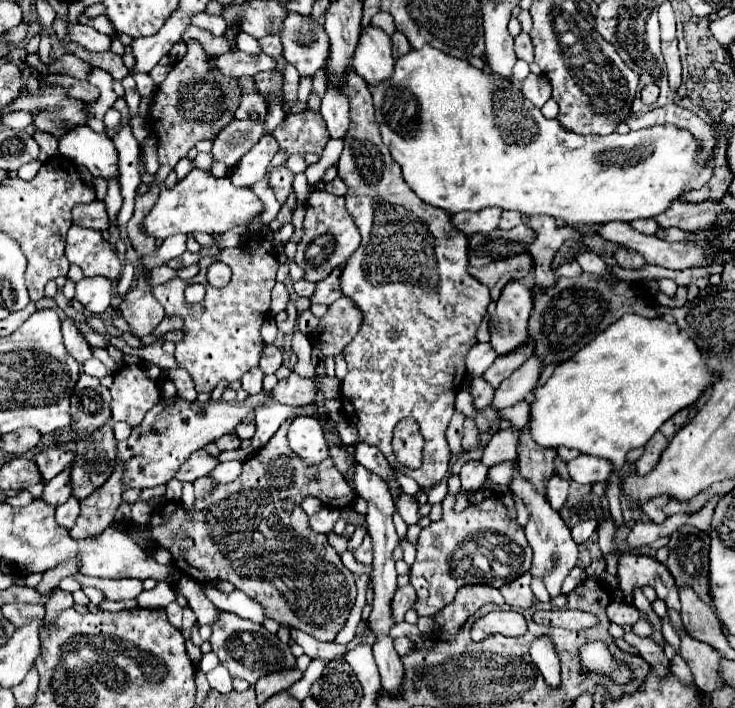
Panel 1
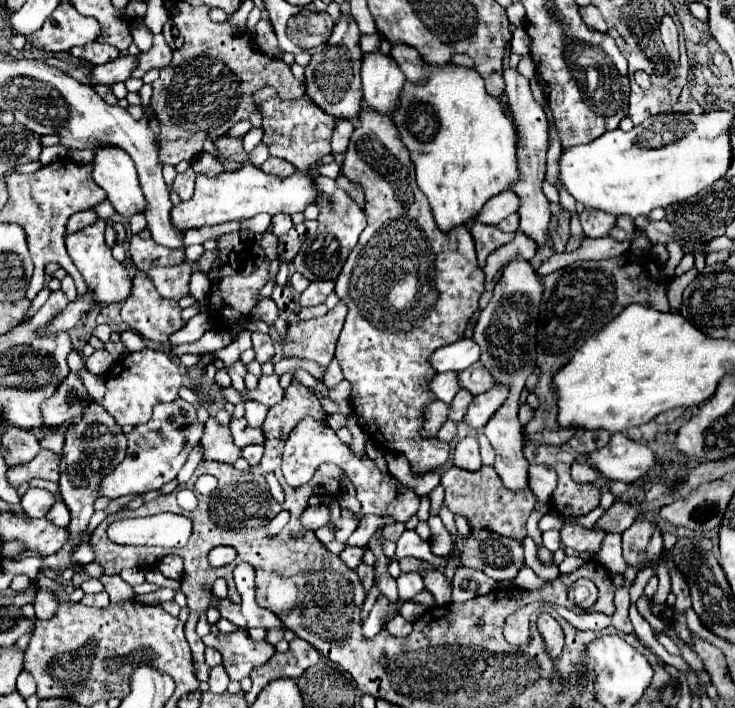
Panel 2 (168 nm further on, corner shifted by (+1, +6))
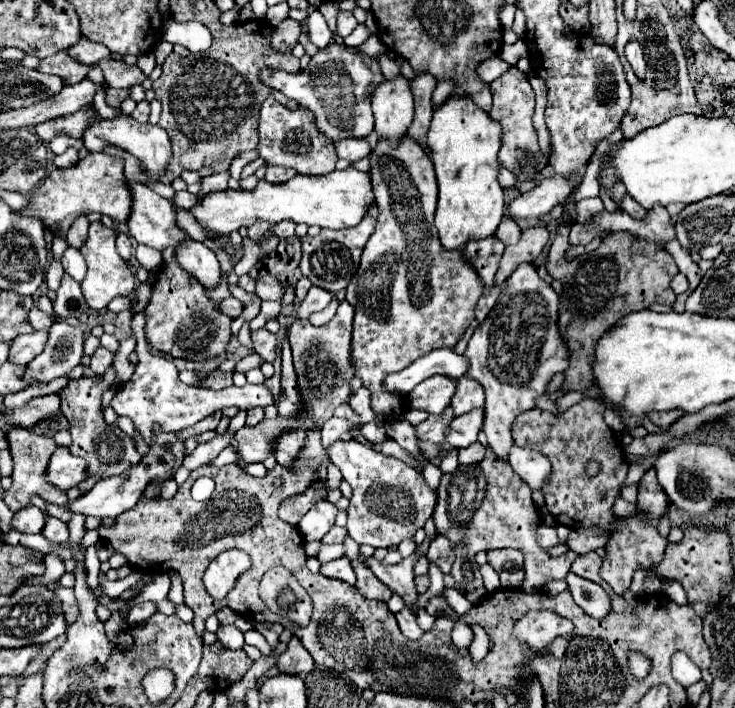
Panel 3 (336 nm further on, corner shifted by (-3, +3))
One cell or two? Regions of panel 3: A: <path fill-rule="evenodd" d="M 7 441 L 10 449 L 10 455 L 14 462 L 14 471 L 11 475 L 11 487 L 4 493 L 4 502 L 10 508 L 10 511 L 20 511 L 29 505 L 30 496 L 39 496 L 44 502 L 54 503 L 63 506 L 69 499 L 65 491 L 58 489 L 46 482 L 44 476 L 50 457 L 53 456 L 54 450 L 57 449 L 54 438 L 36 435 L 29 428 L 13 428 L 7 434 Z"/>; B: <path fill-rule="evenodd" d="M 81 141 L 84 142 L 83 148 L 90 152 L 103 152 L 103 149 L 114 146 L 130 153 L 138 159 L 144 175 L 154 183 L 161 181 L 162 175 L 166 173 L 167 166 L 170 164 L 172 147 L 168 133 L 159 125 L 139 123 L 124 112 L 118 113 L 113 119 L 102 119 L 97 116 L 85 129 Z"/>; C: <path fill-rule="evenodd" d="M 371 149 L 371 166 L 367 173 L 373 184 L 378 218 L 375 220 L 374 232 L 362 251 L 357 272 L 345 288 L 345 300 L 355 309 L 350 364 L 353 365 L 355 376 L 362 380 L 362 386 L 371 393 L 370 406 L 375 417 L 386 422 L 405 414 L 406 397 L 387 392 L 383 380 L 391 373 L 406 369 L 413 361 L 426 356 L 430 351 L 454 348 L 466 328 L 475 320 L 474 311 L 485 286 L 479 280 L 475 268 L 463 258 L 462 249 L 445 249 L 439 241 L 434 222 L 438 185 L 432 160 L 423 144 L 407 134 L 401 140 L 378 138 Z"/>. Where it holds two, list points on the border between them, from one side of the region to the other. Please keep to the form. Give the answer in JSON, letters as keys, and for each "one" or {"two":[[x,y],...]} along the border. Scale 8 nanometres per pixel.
{"A":"one","B":"one","C":"one"}

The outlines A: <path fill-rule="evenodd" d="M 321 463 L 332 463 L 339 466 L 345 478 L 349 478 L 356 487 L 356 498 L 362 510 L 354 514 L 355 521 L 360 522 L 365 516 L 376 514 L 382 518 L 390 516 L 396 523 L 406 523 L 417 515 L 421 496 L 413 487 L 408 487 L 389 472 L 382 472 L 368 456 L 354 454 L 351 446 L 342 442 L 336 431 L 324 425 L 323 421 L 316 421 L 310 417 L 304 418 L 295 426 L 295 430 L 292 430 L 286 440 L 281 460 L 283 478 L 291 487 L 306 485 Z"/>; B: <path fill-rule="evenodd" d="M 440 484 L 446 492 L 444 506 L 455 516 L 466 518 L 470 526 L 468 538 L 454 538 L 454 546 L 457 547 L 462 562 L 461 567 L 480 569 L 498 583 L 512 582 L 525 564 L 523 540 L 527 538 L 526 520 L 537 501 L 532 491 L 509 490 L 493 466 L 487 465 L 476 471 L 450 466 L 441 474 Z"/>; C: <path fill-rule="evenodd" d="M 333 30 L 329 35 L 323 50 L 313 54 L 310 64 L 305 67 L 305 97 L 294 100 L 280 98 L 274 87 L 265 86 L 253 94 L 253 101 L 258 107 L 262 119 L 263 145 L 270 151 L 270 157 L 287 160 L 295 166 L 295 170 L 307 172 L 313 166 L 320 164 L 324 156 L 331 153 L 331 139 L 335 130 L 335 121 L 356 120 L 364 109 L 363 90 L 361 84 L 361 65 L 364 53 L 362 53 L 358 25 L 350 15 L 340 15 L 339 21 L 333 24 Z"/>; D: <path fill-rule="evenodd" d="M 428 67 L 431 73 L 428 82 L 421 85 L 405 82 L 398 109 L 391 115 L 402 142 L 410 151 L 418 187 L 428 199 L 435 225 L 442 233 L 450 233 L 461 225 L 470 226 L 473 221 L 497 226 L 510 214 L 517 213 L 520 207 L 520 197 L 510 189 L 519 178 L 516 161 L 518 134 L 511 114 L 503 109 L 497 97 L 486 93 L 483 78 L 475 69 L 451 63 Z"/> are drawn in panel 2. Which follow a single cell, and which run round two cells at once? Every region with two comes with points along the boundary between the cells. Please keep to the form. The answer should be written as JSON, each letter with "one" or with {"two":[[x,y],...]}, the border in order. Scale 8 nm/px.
{"A":"one","B":{"two":[[470,531],[482,528],[503,536],[512,537],[522,545]]},"C":{"two":[[305,97],[308,97],[334,121]]},"D":{"two":[[509,189],[504,189],[494,195],[481,208],[475,220]]}}

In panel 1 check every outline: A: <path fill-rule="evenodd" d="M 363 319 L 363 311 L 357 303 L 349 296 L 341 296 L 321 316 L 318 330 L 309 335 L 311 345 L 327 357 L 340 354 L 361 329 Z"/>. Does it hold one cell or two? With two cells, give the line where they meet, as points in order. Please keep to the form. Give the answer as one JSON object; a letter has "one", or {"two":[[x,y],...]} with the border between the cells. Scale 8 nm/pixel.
{"A":"one"}

